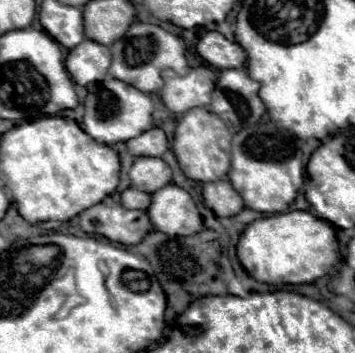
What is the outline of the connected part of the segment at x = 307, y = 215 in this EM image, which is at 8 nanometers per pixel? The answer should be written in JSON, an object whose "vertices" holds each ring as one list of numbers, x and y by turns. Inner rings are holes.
{"vertices":[[285,212,265,216,251,222,239,238,237,258,251,278,265,284,307,284,325,274,337,264,339,242,335,228,327,220,313,216,311,212]]}

